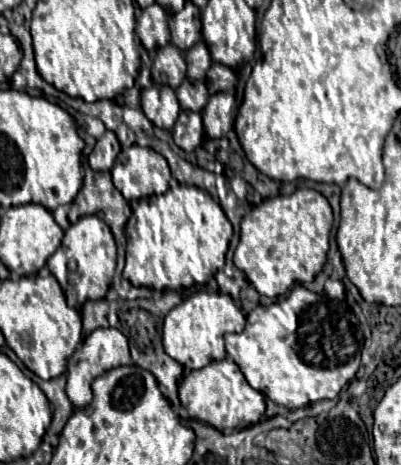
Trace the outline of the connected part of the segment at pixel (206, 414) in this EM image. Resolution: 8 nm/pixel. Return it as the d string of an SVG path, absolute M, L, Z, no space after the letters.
M228 358L210 362L200 370L192 370L180 384L180 402L188 408L192 418L206 422L220 432L244 430L248 426L254 426L266 410L266 400L262 392L254 390L246 382L240 368L234 364L234 360Z

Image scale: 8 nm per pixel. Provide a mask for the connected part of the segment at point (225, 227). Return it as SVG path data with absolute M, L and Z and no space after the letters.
M179 184L163 195L134 200L125 234L127 246L123 277L134 286L178 290L190 288L194 280L204 284L208 276L224 268L232 224L220 204L214 202L206 190Z

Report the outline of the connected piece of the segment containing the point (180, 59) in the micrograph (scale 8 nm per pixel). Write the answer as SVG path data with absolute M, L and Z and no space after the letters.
M174 44L158 48L158 54L151 67L151 75L156 84L168 84L170 88L176 90L186 76L186 62L182 52Z

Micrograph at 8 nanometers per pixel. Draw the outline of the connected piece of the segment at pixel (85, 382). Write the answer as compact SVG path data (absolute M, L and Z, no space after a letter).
M98 328L94 330L74 352L74 356L68 360L68 384L66 384L66 394L72 402L74 408L84 408L92 400L92 380L100 376L102 372L130 364L130 350L128 350L128 340L126 336L116 330L116 328Z

